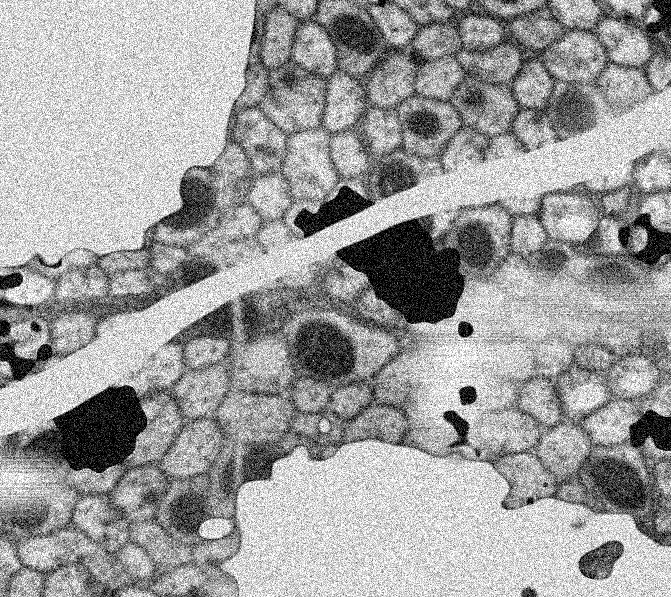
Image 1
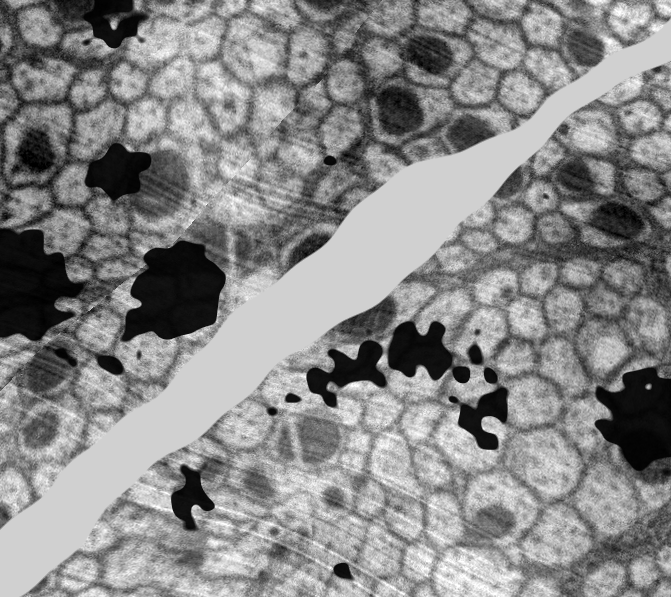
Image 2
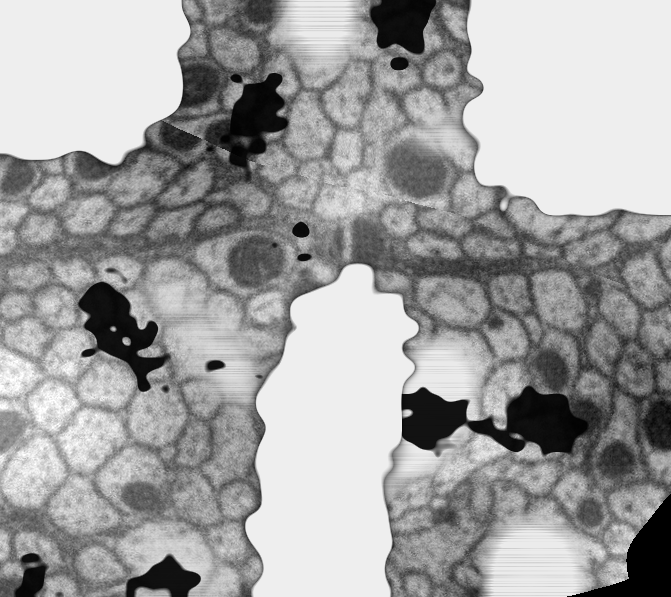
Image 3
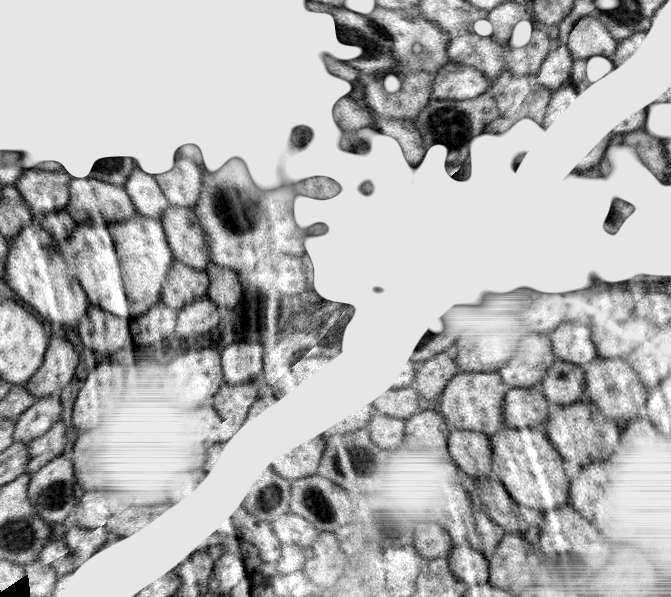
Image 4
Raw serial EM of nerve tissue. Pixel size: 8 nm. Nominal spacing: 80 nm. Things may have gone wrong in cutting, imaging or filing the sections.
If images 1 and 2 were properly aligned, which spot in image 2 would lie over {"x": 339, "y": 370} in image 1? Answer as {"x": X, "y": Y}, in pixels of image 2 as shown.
{"x": 377, "y": 324}

